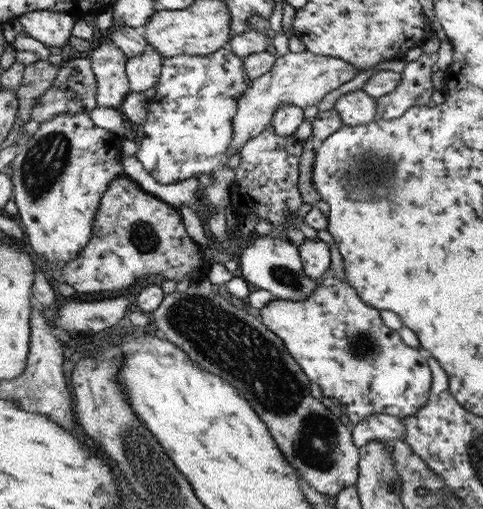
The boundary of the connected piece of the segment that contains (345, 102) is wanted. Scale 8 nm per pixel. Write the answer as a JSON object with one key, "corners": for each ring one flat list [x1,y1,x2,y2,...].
{"corners":[[362,89,339,96,334,109,345,126,363,125,377,119,376,98]]}

